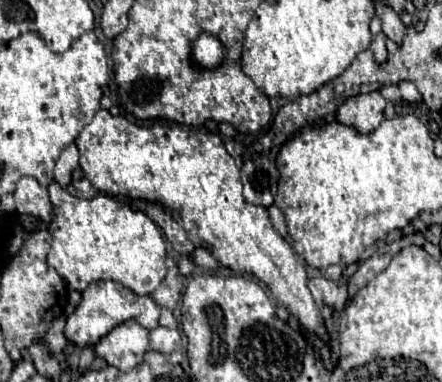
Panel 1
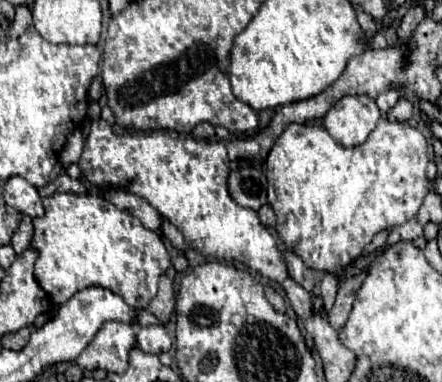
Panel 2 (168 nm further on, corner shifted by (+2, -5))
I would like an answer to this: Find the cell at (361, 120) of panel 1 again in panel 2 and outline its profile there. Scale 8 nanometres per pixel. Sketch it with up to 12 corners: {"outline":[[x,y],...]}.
{"outline":[[344,96],[324,116],[344,148],[362,144],[380,120],[370,96]]}

